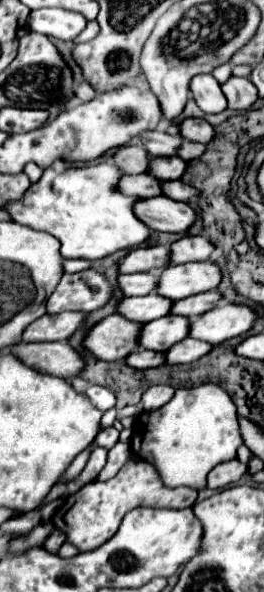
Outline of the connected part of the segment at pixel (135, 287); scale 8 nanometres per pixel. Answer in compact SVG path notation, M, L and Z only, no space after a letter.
M133 273L133 275L119 275L117 285L125 297L131 295L149 295L157 287L157 277L151 273Z

